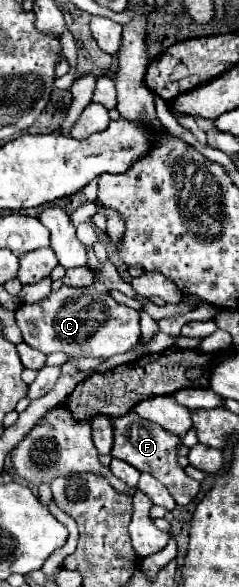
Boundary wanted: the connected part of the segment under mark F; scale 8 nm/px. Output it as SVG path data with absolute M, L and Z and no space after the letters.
M133 410L129 414L113 420L111 456L119 458L119 460L125 460L127 464L135 466L139 472L153 474L159 482L163 482L167 486L167 490L171 492L175 502L183 506L183 504L189 504L195 498L195 494L199 492L199 482L185 476L183 468L177 464L175 448L179 444L181 444L179 436L167 436L167 432L163 432L163 428L159 428L159 424L151 424L149 420L143 420Z

